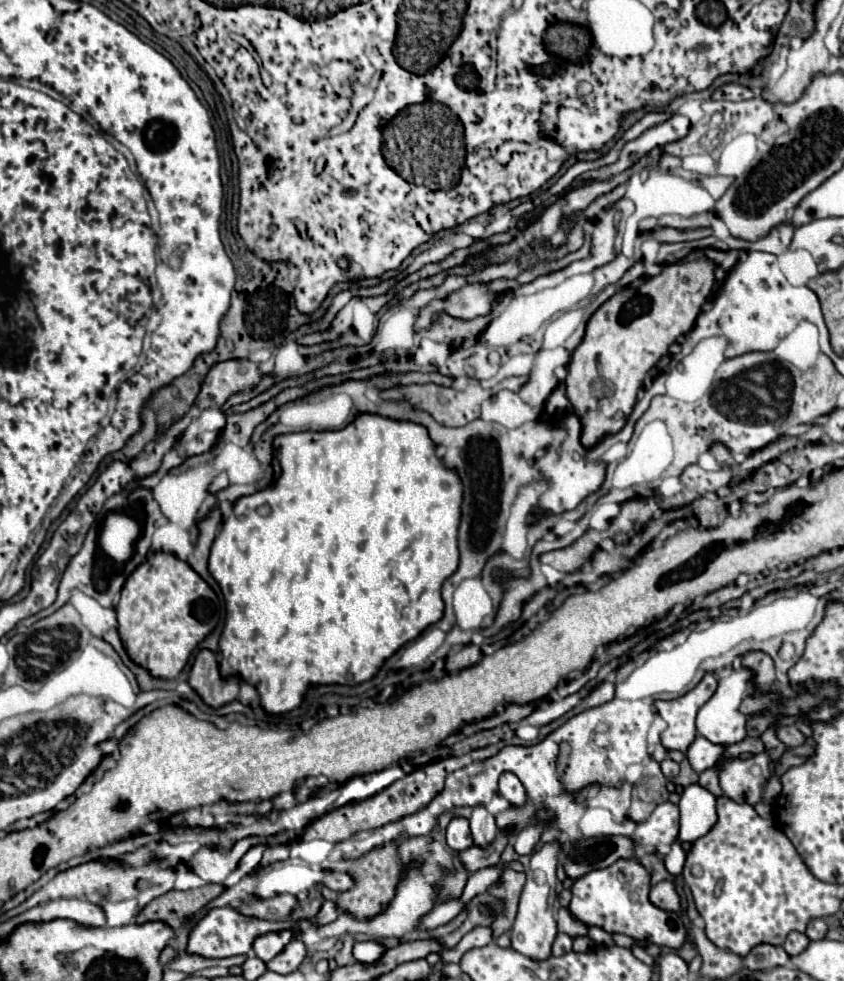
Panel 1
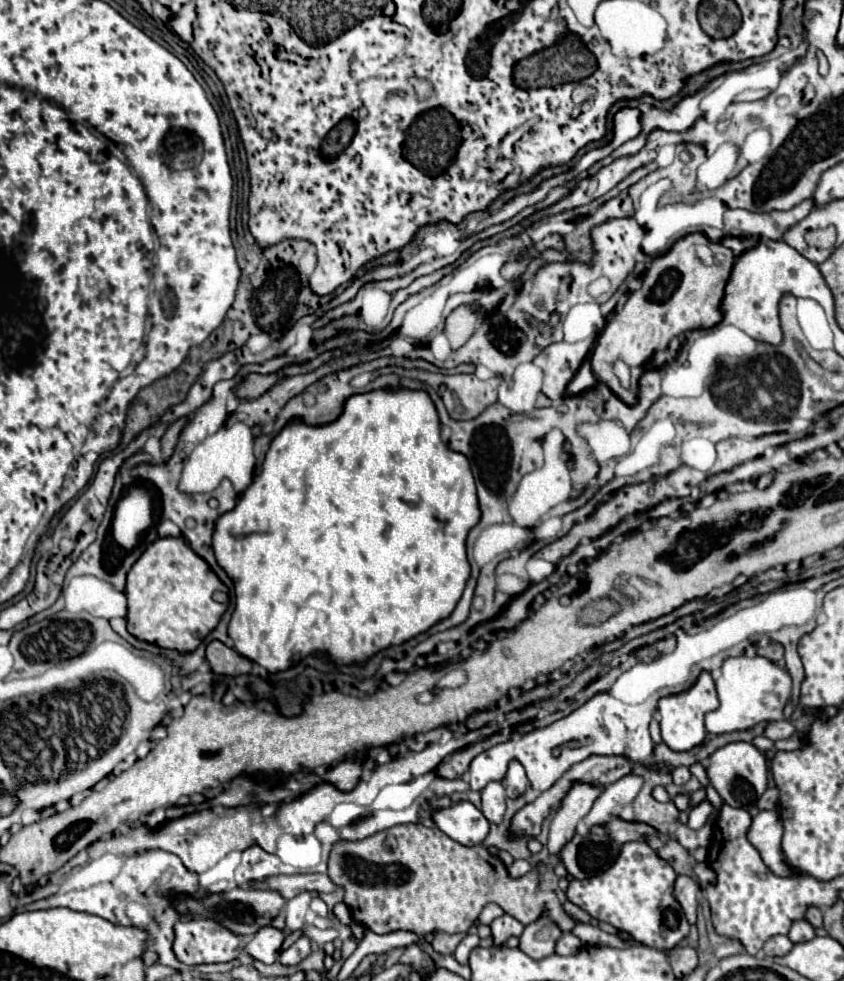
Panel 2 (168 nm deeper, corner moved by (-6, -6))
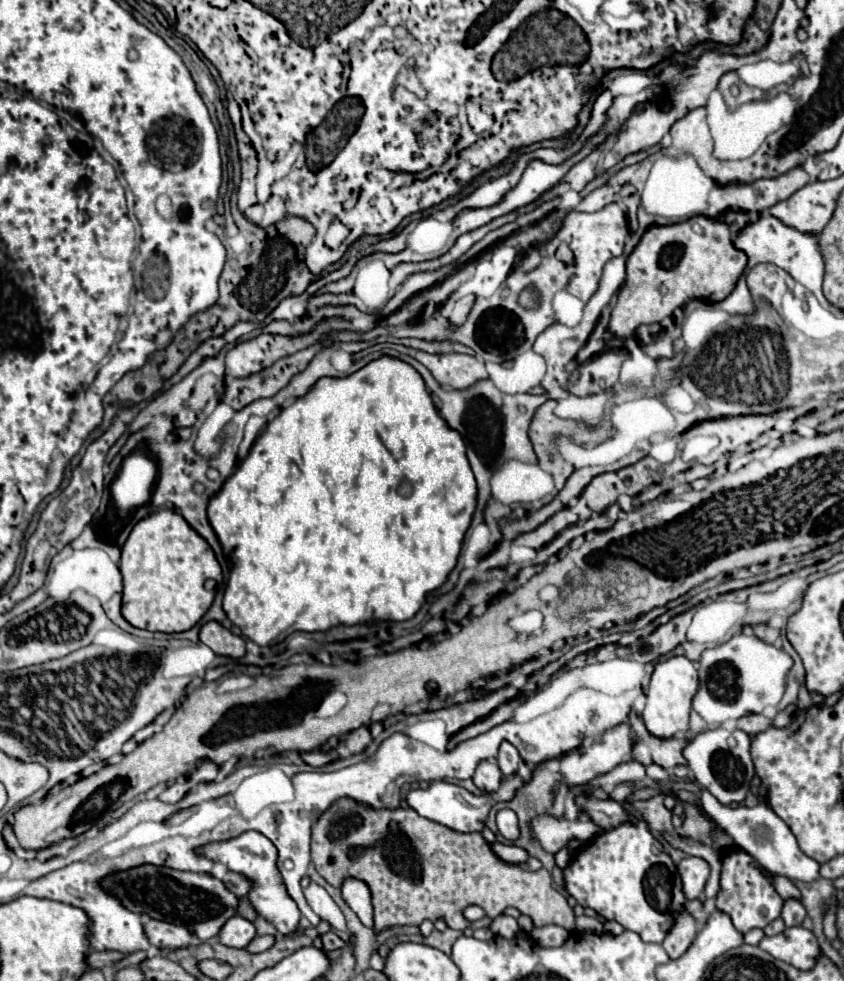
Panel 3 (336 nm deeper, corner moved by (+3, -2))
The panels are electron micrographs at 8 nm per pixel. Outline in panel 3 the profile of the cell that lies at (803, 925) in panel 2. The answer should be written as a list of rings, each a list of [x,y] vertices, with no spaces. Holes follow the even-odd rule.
[[[786,900],[782,908],[782,918],[786,926],[800,926],[802,920],[806,918],[806,908],[802,906],[800,900]]]

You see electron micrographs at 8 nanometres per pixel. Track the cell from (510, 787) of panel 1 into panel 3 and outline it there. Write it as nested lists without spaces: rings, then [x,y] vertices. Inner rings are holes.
[[[506,740],[500,744],[500,752],[498,752],[496,760],[498,760],[498,766],[500,766],[504,776],[516,774],[518,768],[520,768],[520,762],[522,762],[518,750],[510,742],[506,742]]]

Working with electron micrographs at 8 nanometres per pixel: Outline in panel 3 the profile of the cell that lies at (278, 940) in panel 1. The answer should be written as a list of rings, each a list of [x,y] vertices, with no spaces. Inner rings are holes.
[[[232,916],[232,920],[224,922],[224,928],[218,932],[218,942],[230,948],[246,948],[248,942],[256,936],[252,922],[242,916]]]

